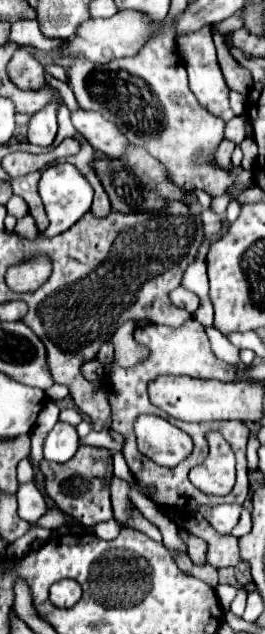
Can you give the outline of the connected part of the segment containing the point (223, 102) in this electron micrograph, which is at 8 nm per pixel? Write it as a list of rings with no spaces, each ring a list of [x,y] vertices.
[[[202,26],[200,30],[182,34],[182,36],[176,38],[176,44],[178,44],[178,50],[180,50],[182,62],[184,62],[186,70],[188,70],[190,90],[200,100],[200,104],[204,108],[208,108],[214,116],[220,116],[224,122],[232,120],[236,114],[230,108],[230,102],[228,102],[228,92],[230,90],[228,90],[226,82],[224,82],[218,60],[216,60],[216,48],[214,48],[214,42],[212,42],[212,28],[210,26]]]

